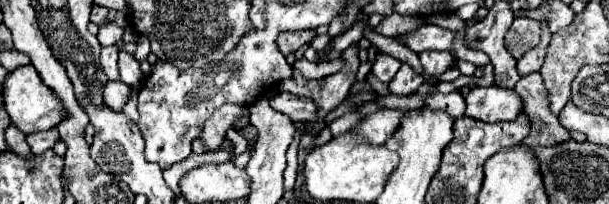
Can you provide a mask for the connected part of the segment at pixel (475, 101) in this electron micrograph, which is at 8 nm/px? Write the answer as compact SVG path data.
M488 86L472 88L466 96L466 116L482 122L516 120L522 112L522 98L514 90Z

